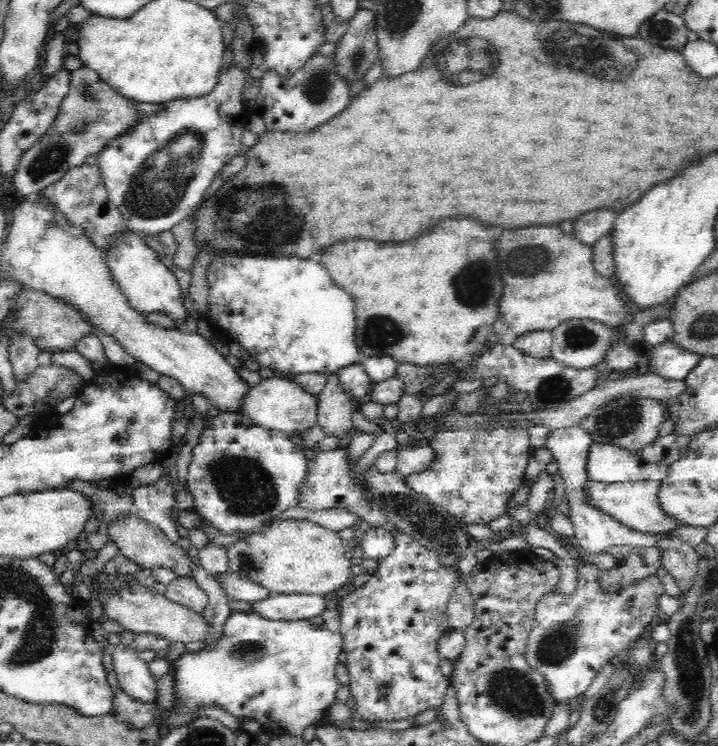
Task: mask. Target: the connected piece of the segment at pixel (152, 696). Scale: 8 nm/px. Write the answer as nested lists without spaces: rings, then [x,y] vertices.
[[[118,643],[111,647],[113,669],[124,694],[138,703],[156,702],[157,680],[148,669],[149,663],[138,657],[134,646]]]

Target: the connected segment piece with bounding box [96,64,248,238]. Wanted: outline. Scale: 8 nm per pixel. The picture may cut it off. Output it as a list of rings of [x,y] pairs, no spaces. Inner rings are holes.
[[[232,64],[228,70],[222,70],[222,74],[217,73],[217,82],[212,92],[205,93],[204,96],[177,97],[176,100],[165,101],[161,104],[165,108],[163,111],[148,117],[139,114],[133,125],[113,137],[97,153],[96,164],[100,167],[100,176],[104,179],[109,199],[119,208],[128,230],[139,235],[152,234],[156,238],[160,232],[166,232],[180,224],[197,208],[204,192],[222,168],[242,150],[244,145],[241,138],[245,124],[226,122],[228,118],[224,118],[222,112],[236,116],[240,110],[246,110],[242,92],[247,76],[246,70]]]

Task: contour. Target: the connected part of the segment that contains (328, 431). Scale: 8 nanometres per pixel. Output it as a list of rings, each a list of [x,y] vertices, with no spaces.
[[[335,374],[327,375],[326,387],[317,400],[317,424],[325,436],[340,437],[352,432],[352,413],[357,404],[342,389]]]

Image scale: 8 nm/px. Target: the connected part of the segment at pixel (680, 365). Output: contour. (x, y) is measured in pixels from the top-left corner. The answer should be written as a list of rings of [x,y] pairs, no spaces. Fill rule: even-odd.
[[[666,341],[656,345],[647,356],[647,372],[666,380],[684,381],[686,375],[696,366],[699,354],[682,350],[675,342]]]

